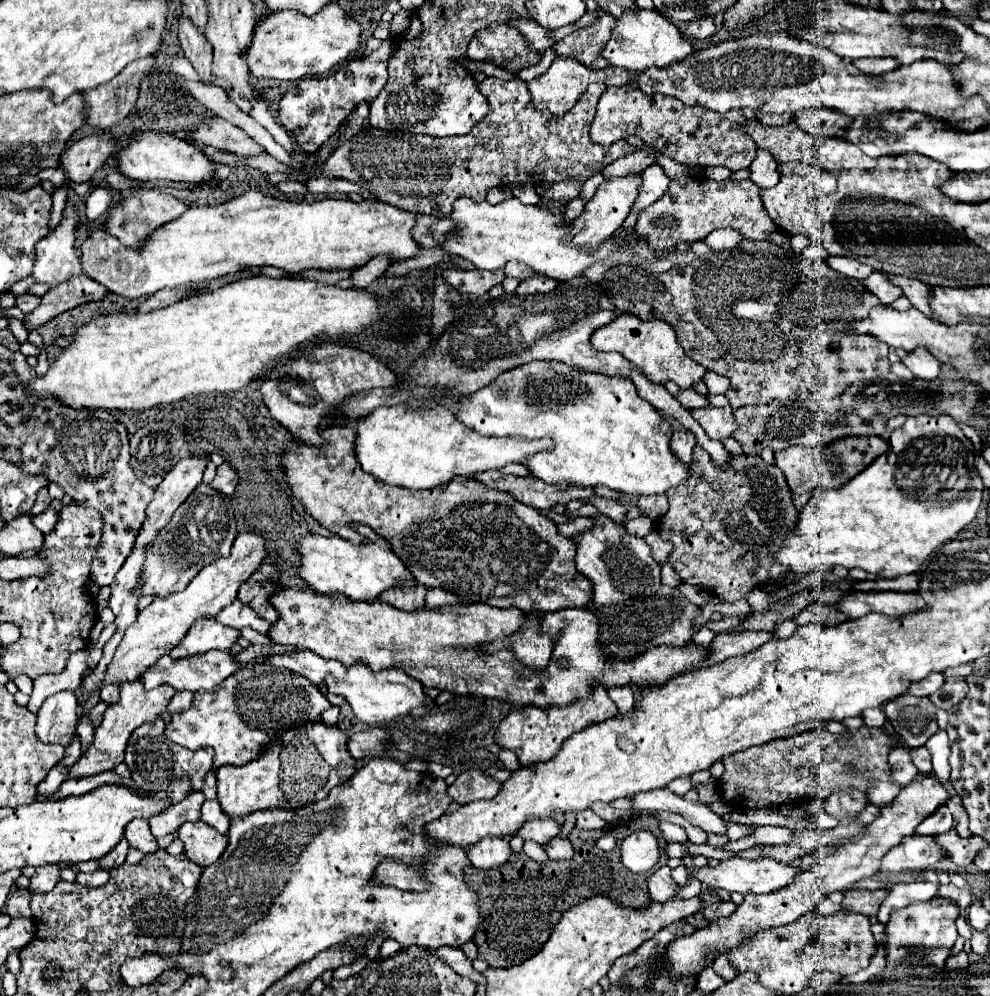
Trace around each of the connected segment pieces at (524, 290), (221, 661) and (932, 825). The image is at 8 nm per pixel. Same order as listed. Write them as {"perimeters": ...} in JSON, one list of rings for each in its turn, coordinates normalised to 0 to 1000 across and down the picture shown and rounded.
{"perimeters":[[[[539,275],[531,281],[525,283],[525,287],[521,289],[523,295],[552,295],[556,291],[562,289],[562,281],[560,279],[554,279],[554,277],[545,277],[545,275]]],[[[212,653],[210,657],[198,657],[194,661],[172,661],[170,657],[166,657],[158,667],[154,667],[141,681],[147,689],[147,693],[154,693],[162,687],[170,687],[178,693],[192,693],[192,695],[200,695],[200,693],[208,693],[208,695],[216,695],[224,683],[228,683],[232,677],[236,677],[238,673],[244,670],[255,671],[259,667],[265,667],[269,660],[260,661],[249,667],[242,667],[236,659],[234,653]]],[[[949,809],[945,813],[945,817],[939,817],[927,831],[925,831],[925,837],[931,837],[931,839],[943,839],[943,837],[954,837],[962,831],[962,817],[960,817],[960,811],[956,809]]]]}

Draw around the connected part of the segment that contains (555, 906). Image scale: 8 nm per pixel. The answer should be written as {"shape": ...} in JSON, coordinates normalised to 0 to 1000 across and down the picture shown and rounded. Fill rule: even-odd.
{"shape":[[[640,823],[632,829],[622,829],[622,851],[618,855],[608,855],[602,851],[602,841],[608,839],[608,833],[586,833],[580,831],[574,843],[580,849],[580,859],[576,863],[556,863],[554,867],[543,867],[531,857],[519,857],[513,867],[489,876],[483,871],[473,871],[477,892],[487,902],[487,916],[485,916],[485,934],[481,936],[479,948],[483,950],[483,962],[491,964],[497,972],[513,972],[529,966],[558,938],[566,918],[580,910],[582,906],[598,900],[598,898],[614,898],[626,906],[634,906],[636,910],[646,910],[655,906],[655,878],[640,878],[630,871],[626,863],[626,847],[630,839],[640,833],[646,833],[651,823]],[[495,880],[497,888],[489,890],[487,882]]]}

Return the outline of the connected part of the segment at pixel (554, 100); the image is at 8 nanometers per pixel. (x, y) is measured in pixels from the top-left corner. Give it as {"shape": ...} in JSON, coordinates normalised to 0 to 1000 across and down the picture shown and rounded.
{"shape":[[[562,56],[562,60],[556,64],[556,68],[547,76],[533,82],[533,90],[537,94],[537,102],[541,104],[543,110],[552,108],[560,116],[568,116],[570,112],[574,112],[584,102],[586,94],[592,90],[592,86],[596,82],[608,82],[612,86],[628,86],[628,84],[636,82],[636,72],[630,68],[620,68],[620,66],[614,66],[610,70],[598,70],[594,66],[588,66],[586,62],[582,62],[578,58]]]}

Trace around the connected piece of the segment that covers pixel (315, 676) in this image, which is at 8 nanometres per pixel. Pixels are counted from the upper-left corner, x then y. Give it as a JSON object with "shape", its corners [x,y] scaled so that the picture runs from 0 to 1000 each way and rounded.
{"shape":[[[291,653],[291,655],[283,657],[283,671],[309,679],[319,689],[323,685],[327,685],[327,681],[331,677],[337,679],[339,683],[347,683],[349,673],[352,673],[347,667],[343,667],[339,663],[323,661],[321,657],[317,657],[313,653]]]}

